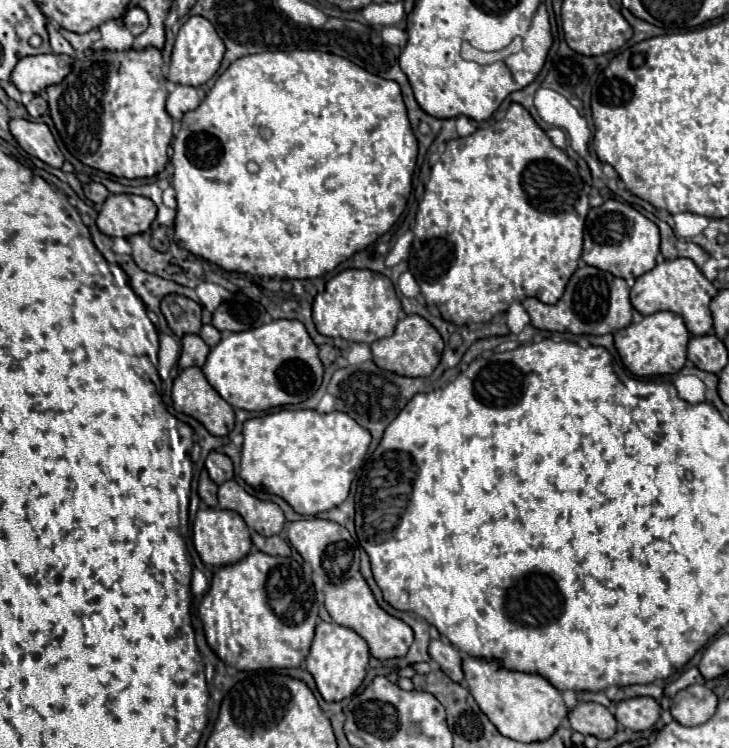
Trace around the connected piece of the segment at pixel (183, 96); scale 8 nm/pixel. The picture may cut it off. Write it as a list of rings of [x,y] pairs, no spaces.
[[[177,84],[171,88],[169,96],[167,96],[167,112],[171,118],[181,120],[181,116],[193,108],[197,108],[197,104],[201,104],[199,92],[193,86],[183,86]]]

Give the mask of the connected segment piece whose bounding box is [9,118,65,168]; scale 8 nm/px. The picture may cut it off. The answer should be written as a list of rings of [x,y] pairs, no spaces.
[[[13,118],[9,122],[9,128],[11,128],[11,134],[17,140],[17,144],[27,154],[37,156],[39,160],[43,160],[45,164],[49,164],[53,168],[61,168],[65,158],[63,158],[59,146],[55,144],[55,138],[49,132],[47,124],[29,122],[23,118]]]

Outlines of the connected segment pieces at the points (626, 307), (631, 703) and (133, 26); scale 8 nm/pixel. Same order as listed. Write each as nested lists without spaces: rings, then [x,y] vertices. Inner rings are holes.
[[[595,266],[577,268],[557,304],[543,304],[537,298],[525,298],[523,306],[531,316],[531,324],[539,330],[571,332],[571,334],[609,334],[631,324],[629,286],[623,278]]]
[[[637,696],[629,700],[621,700],[615,710],[617,722],[633,732],[647,732],[651,730],[661,716],[661,706],[651,696]]]
[[[131,6],[125,14],[123,14],[123,26],[133,34],[139,36],[141,32],[145,32],[145,28],[149,26],[147,12],[139,6]]]

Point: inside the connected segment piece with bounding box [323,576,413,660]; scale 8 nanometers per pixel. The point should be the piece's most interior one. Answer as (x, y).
(351, 604)

